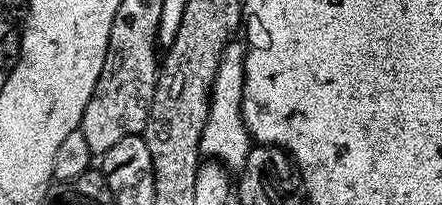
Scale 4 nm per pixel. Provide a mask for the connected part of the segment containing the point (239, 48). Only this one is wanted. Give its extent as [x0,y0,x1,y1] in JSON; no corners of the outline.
[199,40,253,168]

